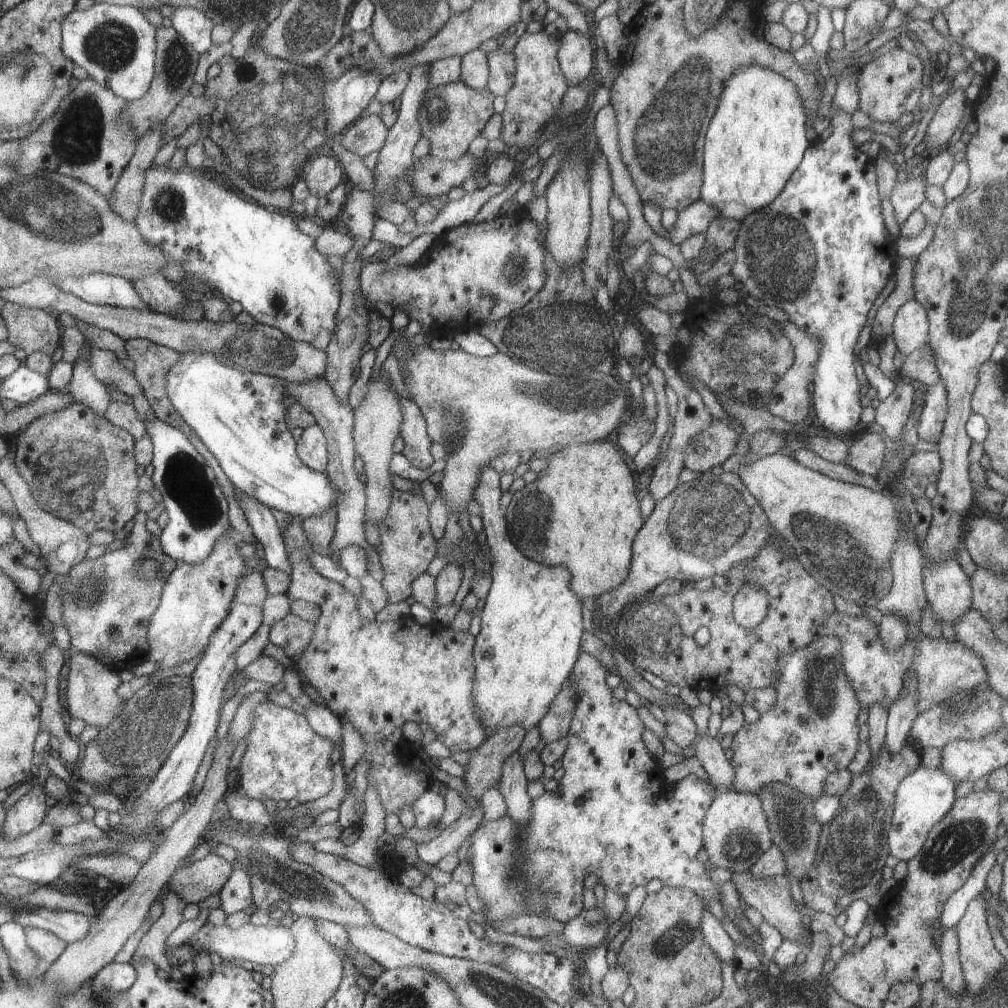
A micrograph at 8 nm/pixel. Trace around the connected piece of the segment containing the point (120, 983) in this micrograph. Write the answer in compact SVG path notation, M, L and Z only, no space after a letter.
M110 963L90 980L94 994L108 989L111 993L124 993L137 981L137 970L129 963Z

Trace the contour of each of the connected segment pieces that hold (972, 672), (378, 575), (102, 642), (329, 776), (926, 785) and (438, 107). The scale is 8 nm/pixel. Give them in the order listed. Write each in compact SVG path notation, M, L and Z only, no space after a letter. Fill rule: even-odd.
M834 611L820 628L818 635L836 635L841 638L840 660L846 674L857 691L863 707L880 703L889 708L904 692L905 674L912 669L917 674L919 701L917 709L921 713L939 702L948 700L952 693L973 689L976 685L987 684L987 674L981 658L964 644L947 642L942 636L931 639L922 634L913 637L897 651L886 650L879 637L879 629L866 616L851 617Z
M325 377L313 378L308 382L290 383L288 386L290 396L296 398L297 402L315 418L317 424L324 428L325 434L328 436L329 462L325 473L329 475L333 486L336 487L338 502L334 506L337 512L337 519L333 539L329 544L329 552L322 554L330 556L333 552L344 550L344 547L360 545L367 550L368 573L374 579L381 582L384 579L384 571L378 553L364 536L367 494L365 484L360 482L358 473L354 469L354 458L356 458L357 453L353 437L353 426L355 423L354 410L348 403L344 404L341 402L336 394L334 394L332 387L328 384Z
M137 512L132 519L134 522L128 526L126 537L122 546L114 551L108 551L96 559L85 558L80 564L74 565L66 575L67 580L61 584L63 590L63 622L70 630L70 652L83 652L114 667L114 670L131 669L134 664L142 663L146 654L146 624L152 620L161 604L161 596L170 573L177 568L178 562L162 550L159 537L154 536L146 529L147 514ZM138 559L156 559L163 570L161 577L155 581L140 578L133 571L133 564Z
M270 700L258 705L253 713L254 720L247 737L246 751L239 767L240 780L236 788L238 793L262 802L266 800L286 800L289 805L302 804L322 797L333 788L335 777L332 754L334 742L319 735L304 715L292 711L291 707L279 707Z
M920 765L902 780L896 794L896 808L892 808L893 822L889 828L889 854L908 862L924 849L929 832L944 818L956 800L957 782L942 769Z
M461 81L430 87L421 102L421 133L429 140L429 154L444 160L456 160L467 153L468 146L481 132L495 113L492 102L495 96L486 88L465 88Z

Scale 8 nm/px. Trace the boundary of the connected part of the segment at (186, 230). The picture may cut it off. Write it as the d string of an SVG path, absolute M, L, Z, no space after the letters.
M186 164L181 170L174 170L169 168L168 165L158 166L157 168L151 167L145 172L143 195L141 196L141 204L134 222L138 225L138 230L141 230L142 236L149 243L159 246L169 258L164 269L164 277L166 277L172 284L189 279L192 275L200 277L204 282L211 286L211 290L216 290L216 295L228 296L230 300L236 301L243 306L257 323L274 327L281 330L287 337L293 341L304 341L314 346L319 351L326 350L333 338L334 332L337 328L337 310L338 302L340 300L340 275L330 264L328 260L314 248L314 240L306 234L302 234L296 226L296 222L280 212L274 212L274 208L268 210L264 205L256 204L256 201L242 198L240 194L226 190L224 186L218 186L218 182L210 180L208 176L204 176L202 172L196 172L189 164Z

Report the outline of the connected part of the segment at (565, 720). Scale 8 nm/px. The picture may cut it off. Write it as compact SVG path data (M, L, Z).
M566 683L560 693L554 697L549 712L542 718L539 728L539 735L544 744L550 744L558 739L567 737L569 726L575 709L575 692Z

